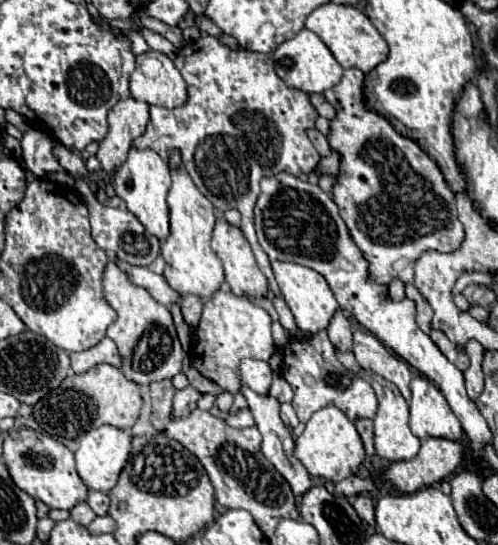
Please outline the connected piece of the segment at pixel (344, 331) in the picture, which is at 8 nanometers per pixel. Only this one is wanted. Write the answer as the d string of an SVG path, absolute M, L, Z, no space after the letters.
M340 310L334 314L326 332L338 352L352 352L352 326L350 326L348 318L342 316Z

